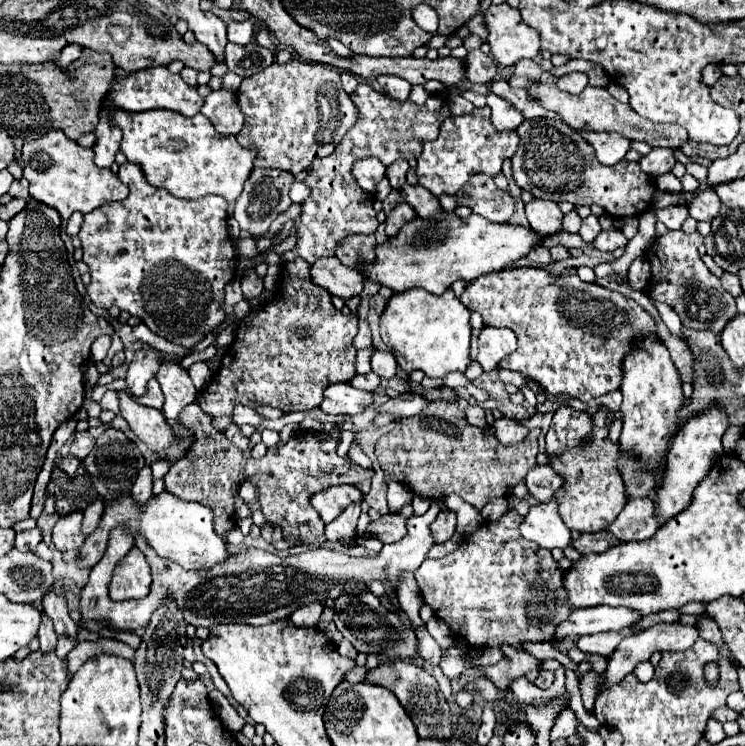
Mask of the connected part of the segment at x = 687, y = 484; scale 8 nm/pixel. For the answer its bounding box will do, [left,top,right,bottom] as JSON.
[654,408,728,524]

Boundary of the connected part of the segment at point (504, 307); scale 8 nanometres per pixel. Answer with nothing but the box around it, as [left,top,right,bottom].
[460,268,656,402]

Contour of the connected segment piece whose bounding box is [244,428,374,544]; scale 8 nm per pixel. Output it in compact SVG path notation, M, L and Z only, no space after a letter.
M338 428L330 430L332 438L322 440L322 434L314 432L296 432L288 444L268 448L264 458L248 458L244 464L246 476L252 484L260 488L260 510L268 520L282 526L284 536L302 536L304 544L322 544L324 522L318 518L316 510L308 504L310 494L326 490L336 484L356 484L360 480L372 478L374 470L364 470L336 454L338 446Z

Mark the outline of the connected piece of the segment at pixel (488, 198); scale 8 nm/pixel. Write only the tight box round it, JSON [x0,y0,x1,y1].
[456,174,514,222]

